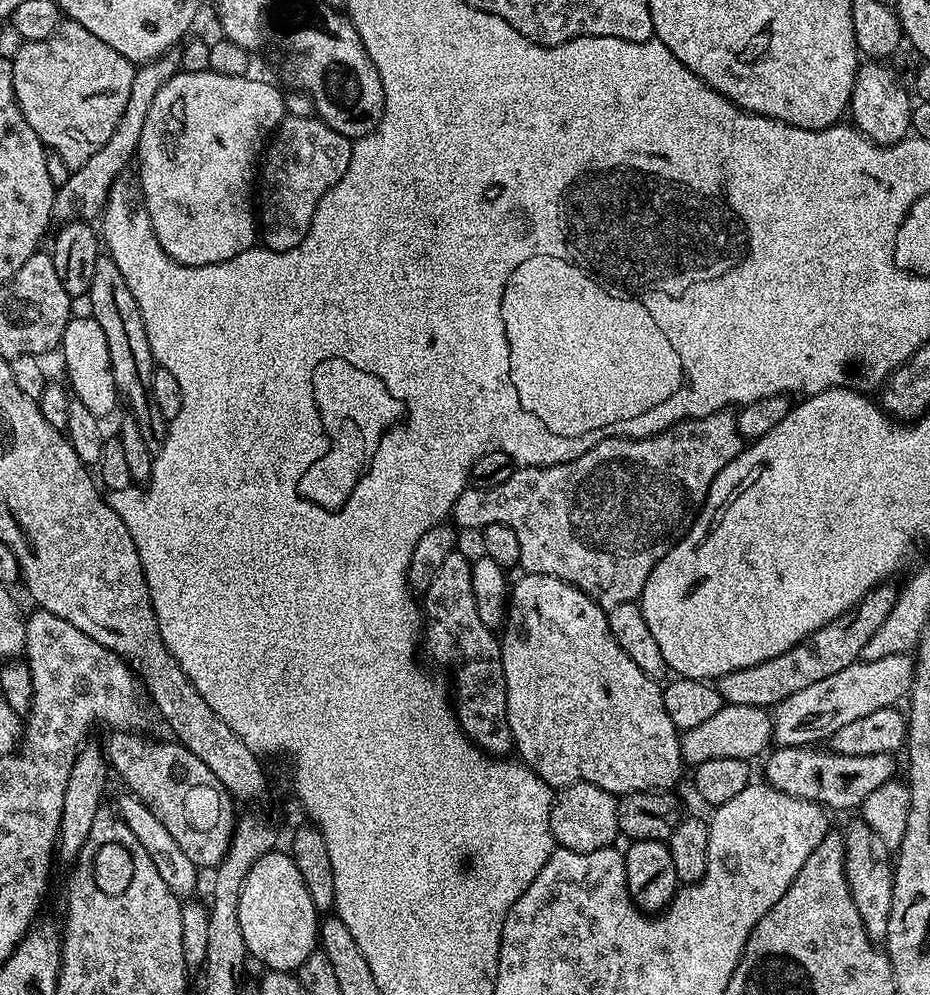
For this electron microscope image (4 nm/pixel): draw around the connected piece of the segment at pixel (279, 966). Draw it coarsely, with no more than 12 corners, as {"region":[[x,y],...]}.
{"region":[[287,851],[262,854],[238,922],[253,961],[295,973],[318,913]]}

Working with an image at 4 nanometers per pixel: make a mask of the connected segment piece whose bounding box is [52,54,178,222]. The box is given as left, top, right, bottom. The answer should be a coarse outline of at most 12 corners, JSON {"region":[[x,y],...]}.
{"region":[[175,55],[139,65],[106,146],[56,189],[53,217],[92,222],[137,159]]}

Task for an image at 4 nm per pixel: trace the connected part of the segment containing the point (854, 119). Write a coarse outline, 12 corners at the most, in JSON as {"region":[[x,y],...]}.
{"region":[[884,64],[857,67],[850,120],[875,144],[912,132],[910,92]]}

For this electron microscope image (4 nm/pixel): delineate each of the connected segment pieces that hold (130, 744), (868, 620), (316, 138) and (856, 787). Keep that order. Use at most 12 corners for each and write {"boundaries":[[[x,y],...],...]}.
{"boundaries":[[[113,731],[111,771],[200,870],[232,841],[234,798],[186,746]],[[885,582],[798,646],[715,681],[771,709],[861,659],[897,589]],[[285,115],[262,156],[258,224],[298,248],[346,174],[352,140]],[[777,747],[763,779],[825,809],[897,779],[895,755]]]}

